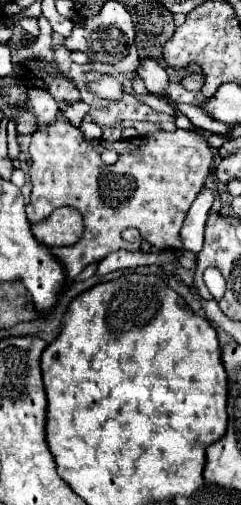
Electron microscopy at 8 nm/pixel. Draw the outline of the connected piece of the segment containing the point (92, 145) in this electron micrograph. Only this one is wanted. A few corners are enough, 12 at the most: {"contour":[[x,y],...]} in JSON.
{"contour":[[58,119],[30,141],[30,223],[70,205],[66,285],[116,249],[180,247],[214,153],[176,129],[126,141]]}

